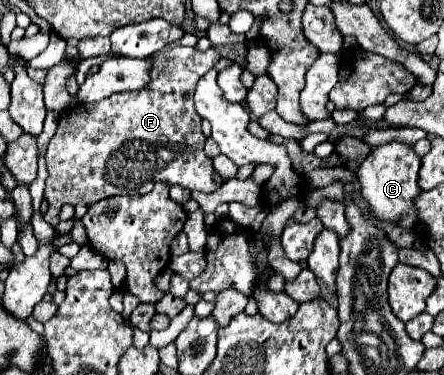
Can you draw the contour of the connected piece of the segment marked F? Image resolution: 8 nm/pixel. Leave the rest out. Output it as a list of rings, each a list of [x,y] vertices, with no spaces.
[[[178,46],[178,48],[172,48],[172,50],[164,48],[162,52],[154,54],[152,80],[150,80],[150,84],[148,84],[144,90],[136,90],[136,92],[120,92],[120,94],[112,94],[110,98],[104,98],[104,100],[100,100],[100,102],[78,104],[78,106],[72,108],[72,110],[64,110],[64,112],[60,114],[60,118],[58,118],[56,134],[54,134],[52,140],[48,142],[48,152],[46,152],[46,160],[48,160],[48,178],[46,178],[44,196],[46,196],[46,200],[48,200],[48,210],[44,212],[44,220],[46,220],[50,226],[56,228],[58,222],[60,222],[58,214],[60,214],[60,208],[62,208],[64,204],[72,204],[72,206],[76,206],[76,204],[86,204],[86,206],[90,206],[90,204],[94,204],[94,202],[98,202],[98,200],[102,200],[102,198],[110,198],[110,196],[118,196],[118,194],[124,194],[124,196],[144,194],[144,192],[150,192],[152,186],[154,186],[156,182],[168,182],[170,186],[180,184],[180,186],[184,186],[184,188],[188,188],[188,190],[216,192],[220,184],[214,180],[212,160],[206,158],[206,154],[204,154],[204,150],[202,150],[206,138],[204,138],[202,128],[200,128],[202,118],[200,118],[198,112],[194,110],[194,100],[192,100],[192,98],[194,98],[194,86],[196,86],[196,82],[200,80],[200,76],[206,74],[210,68],[214,68],[214,64],[216,64],[218,60],[220,60],[220,54],[218,54],[214,48],[210,48],[210,50],[206,50],[206,52],[198,52],[194,46]]]

